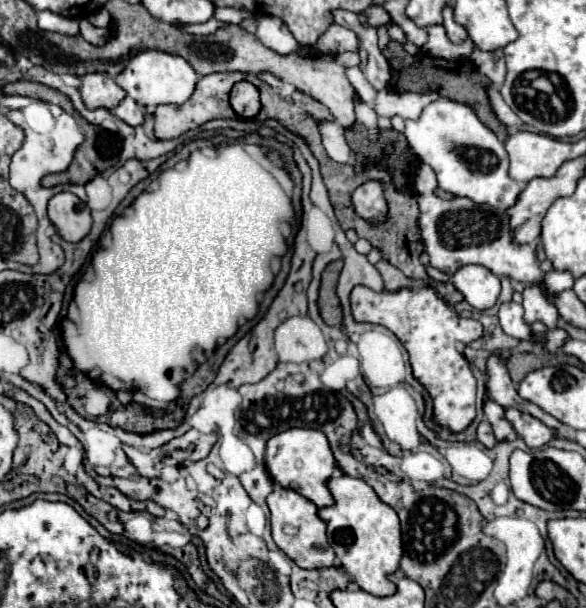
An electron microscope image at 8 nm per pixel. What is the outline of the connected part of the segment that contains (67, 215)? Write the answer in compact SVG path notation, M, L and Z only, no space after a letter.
M58 193L48 203L48 219L66 241L80 241L92 227L90 209L74 193Z

